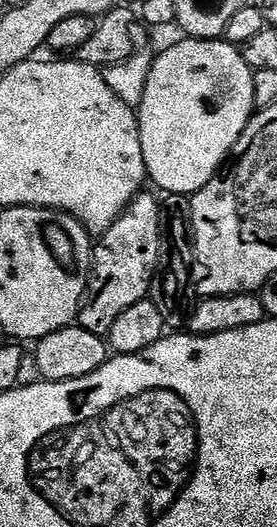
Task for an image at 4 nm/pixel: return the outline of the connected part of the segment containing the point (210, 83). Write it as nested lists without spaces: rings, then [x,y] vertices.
[[[185,37],[184,42],[176,42],[169,50],[164,50],[161,54],[157,53],[152,59],[150,68],[150,80],[146,80],[146,92],[142,96],[138,107],[138,117],[140,120],[140,139],[142,140],[142,156],[148,169],[148,178],[157,186],[157,191],[164,190],[165,195],[182,194],[191,196],[200,191],[215,174],[220,172],[229,154],[232,153],[234,144],[242,136],[246,124],[253,116],[256,110],[256,101],[254,100],[254,80],[253,71],[246,64],[243,53],[237,47],[231,46],[226,40],[217,40],[215,38],[189,38]]]

